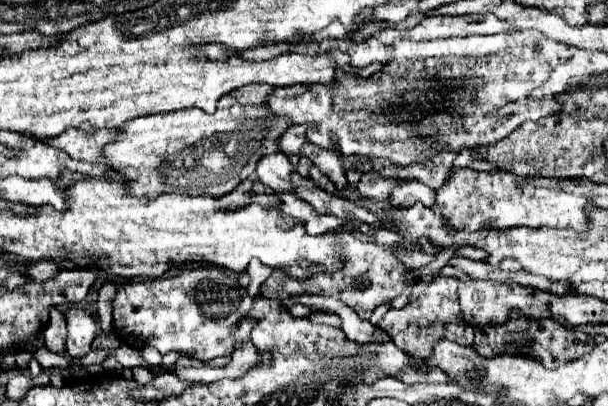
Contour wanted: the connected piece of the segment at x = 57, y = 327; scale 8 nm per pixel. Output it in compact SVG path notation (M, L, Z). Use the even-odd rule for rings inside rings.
M65 306L59 308L51 308L49 310L49 322L47 328L43 330L43 340L47 350L55 352L55 354L63 354L65 352L65 338L67 338L67 328L65 328L65 316L63 316Z

